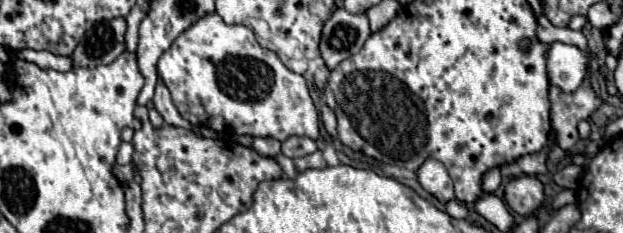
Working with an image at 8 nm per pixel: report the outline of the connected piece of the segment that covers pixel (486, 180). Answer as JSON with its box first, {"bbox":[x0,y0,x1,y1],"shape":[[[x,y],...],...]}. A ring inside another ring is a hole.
{"bbox":[482,167,500,193],"shape":[[[494,167],[494,169],[484,173],[484,177],[482,177],[482,189],[488,191],[488,193],[494,193],[498,189],[498,185],[500,185],[500,169]]]}

